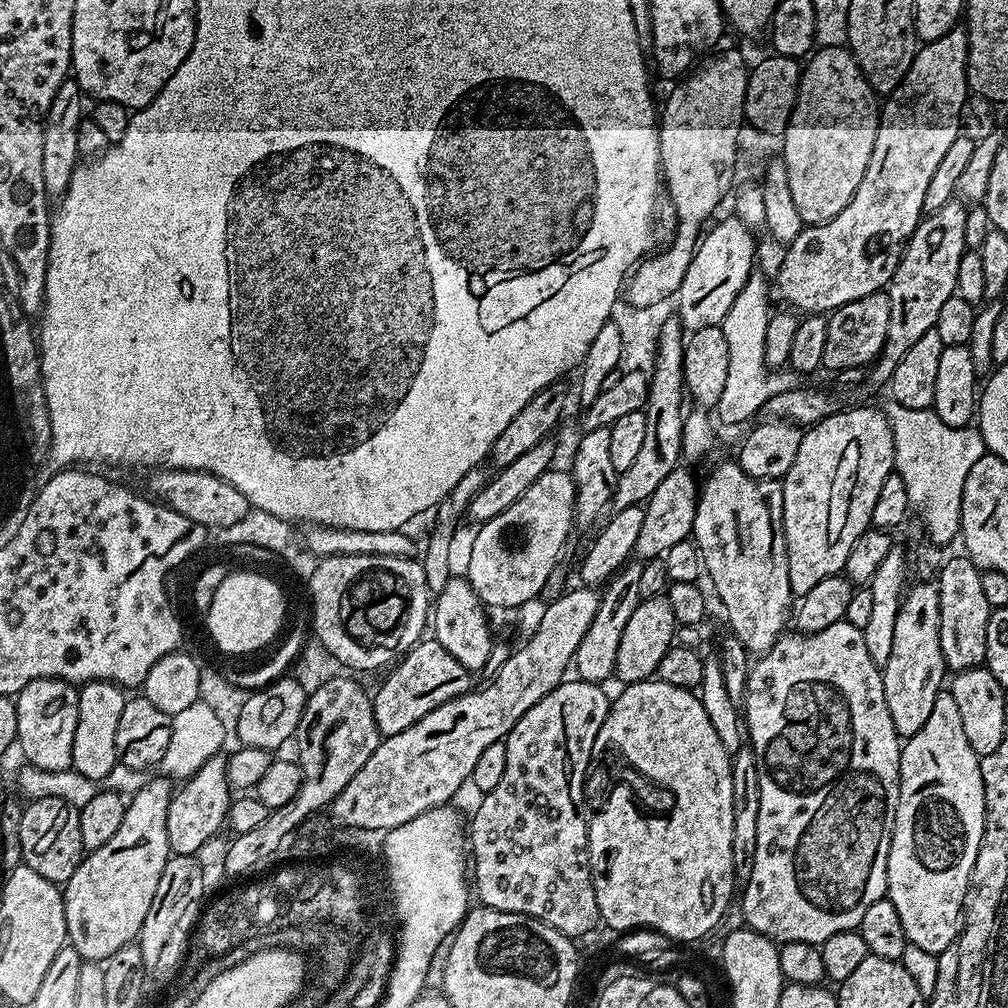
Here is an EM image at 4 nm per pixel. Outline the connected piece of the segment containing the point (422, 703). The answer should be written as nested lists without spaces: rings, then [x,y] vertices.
[[[434,638],[421,639],[392,670],[384,685],[372,696],[372,717],[381,737],[402,734],[402,730],[414,726],[418,718],[426,718],[430,710],[461,696],[470,688],[470,673],[464,669],[462,662],[458,662],[458,658],[446,654],[444,647]]]

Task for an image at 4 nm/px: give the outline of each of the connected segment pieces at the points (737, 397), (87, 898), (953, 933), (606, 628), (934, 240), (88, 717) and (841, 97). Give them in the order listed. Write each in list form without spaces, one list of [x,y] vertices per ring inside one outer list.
[[[753,274],[746,282],[746,286],[742,286],[742,296],[734,298],[734,306],[730,306],[730,314],[726,314],[722,325],[726,334],[726,346],[730,354],[730,362],[728,363],[728,373],[726,374],[726,387],[722,390],[722,398],[718,398],[718,402],[714,406],[714,412],[718,420],[718,415],[720,415],[720,420],[724,424],[746,423],[755,412],[759,413],[763,409],[766,402],[770,402],[770,398],[774,398],[774,394],[782,394],[786,390],[797,387],[798,384],[797,373],[791,370],[770,370],[770,366],[764,361],[764,355],[766,354],[766,328],[770,315],[767,292],[769,296],[769,281],[767,284],[760,277],[760,274]]]
[[[160,774],[157,780],[145,779],[144,784],[136,792],[131,793],[127,801],[122,826],[106,846],[91,849],[80,861],[78,870],[63,885],[64,913],[66,914],[67,943],[85,962],[103,962],[122,946],[133,943],[142,930],[142,922],[150,911],[150,902],[154,902],[154,890],[158,890],[158,878],[162,878],[162,870],[166,866],[170,849],[166,834],[166,814],[174,795],[174,784],[169,777]]]
[[[941,691],[940,697],[934,702],[934,710],[930,710],[930,718],[926,718],[926,726],[918,730],[918,734],[907,737],[900,750],[900,793],[896,807],[896,821],[892,824],[892,841],[888,851],[888,890],[886,898],[894,902],[894,910],[898,910],[898,918],[902,918],[902,930],[906,930],[909,944],[919,949],[943,954],[948,947],[957,943],[962,927],[962,913],[966,908],[966,897],[970,892],[972,871],[978,858],[980,843],[984,837],[984,783],[980,773],[981,757],[970,750],[970,742],[966,742],[966,733],[962,730],[962,717],[958,715],[958,705],[954,702],[951,691]]]
[[[632,562],[621,568],[607,584],[603,585],[598,614],[594,614],[590,622],[590,630],[586,630],[582,642],[578,642],[574,672],[579,679],[589,680],[591,684],[600,684],[607,676],[611,677],[615,673],[618,642],[622,639],[622,630],[626,630],[626,622],[630,622],[630,614],[634,614],[642,599],[638,590],[638,582],[641,578],[642,563]]]
[[[961,199],[948,200],[945,206],[927,213],[908,240],[903,258],[886,289],[890,302],[890,324],[880,355],[867,369],[868,384],[880,388],[891,381],[902,355],[928,330],[935,328],[943,305],[955,295],[959,263],[967,251],[965,232],[968,209]]]
[[[93,680],[91,684],[83,685],[79,693],[78,730],[74,730],[71,771],[82,774],[93,782],[102,782],[117,764],[114,738],[126,696],[119,684],[109,684],[107,680]]]
[[[821,47],[811,53],[807,63],[800,73],[798,98],[782,137],[782,159],[786,162],[786,174],[790,174],[790,194],[794,198],[794,206],[805,225],[811,226],[830,222],[830,218],[842,214],[842,210],[846,210],[846,202],[854,198],[854,190],[858,190],[874,150],[878,100],[847,47]]]

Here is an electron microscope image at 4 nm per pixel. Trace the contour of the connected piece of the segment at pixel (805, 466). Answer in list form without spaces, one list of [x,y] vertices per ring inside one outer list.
[[[848,408],[836,412],[832,416],[827,416],[824,420],[811,425],[804,432],[802,442],[798,446],[798,454],[794,457],[794,466],[782,477],[784,486],[784,545],[788,548],[788,569],[790,570],[790,586],[793,597],[799,598],[806,594],[806,590],[811,590],[822,578],[834,576],[844,571],[846,554],[850,554],[850,546],[858,542],[858,538],[867,530],[872,522],[872,511],[874,501],[878,498],[878,490],[882,490],[882,482],[894,471],[893,460],[895,458],[894,442],[892,441],[891,426],[885,413],[876,408]]]

